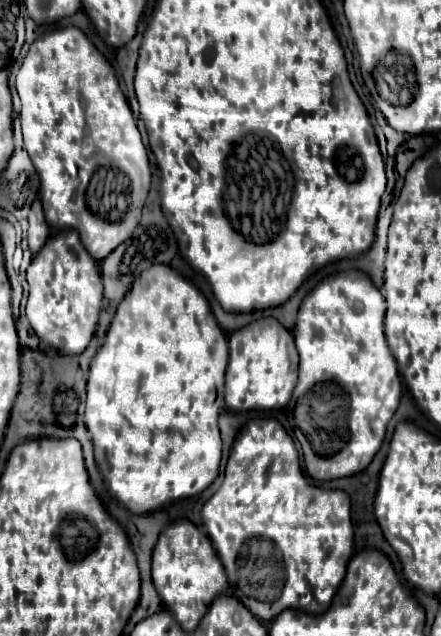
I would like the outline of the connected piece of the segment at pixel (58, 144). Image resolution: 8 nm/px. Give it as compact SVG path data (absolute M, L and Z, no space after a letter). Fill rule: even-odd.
M68 25L40 35L30 45L16 75L16 89L22 101L24 145L40 175L40 199L46 221L54 227L76 229L90 255L98 261L104 259L138 225L152 177L142 135L112 67L82 29ZM98 165L118 167L130 177L130 205L118 221L96 217L86 207L86 189Z

